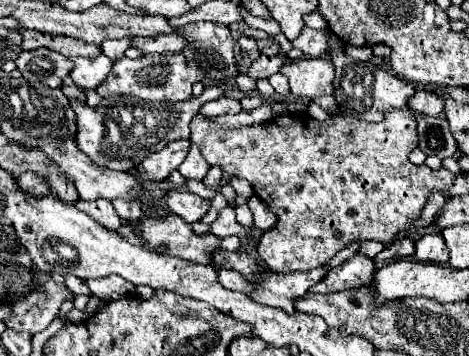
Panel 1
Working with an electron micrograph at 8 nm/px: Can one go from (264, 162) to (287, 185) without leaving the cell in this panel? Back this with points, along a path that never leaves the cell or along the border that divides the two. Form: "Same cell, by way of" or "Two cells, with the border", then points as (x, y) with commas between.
Same cell, by way of (262, 163), (258, 174), (281, 189)

